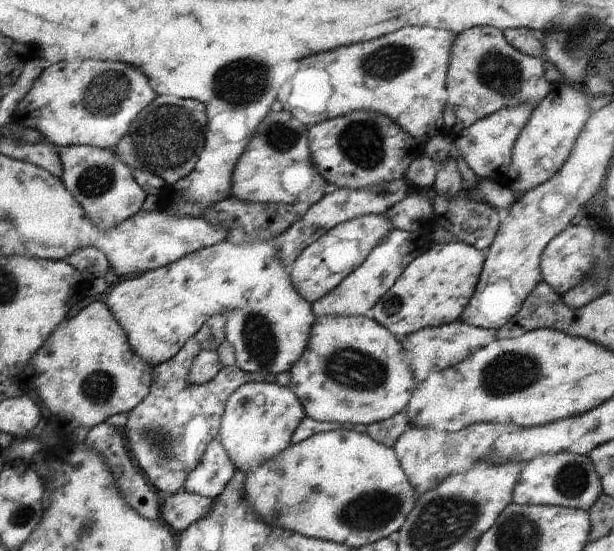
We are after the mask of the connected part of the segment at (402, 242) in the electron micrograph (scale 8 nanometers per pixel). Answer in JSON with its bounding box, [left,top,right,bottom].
[312,228,433,316]

